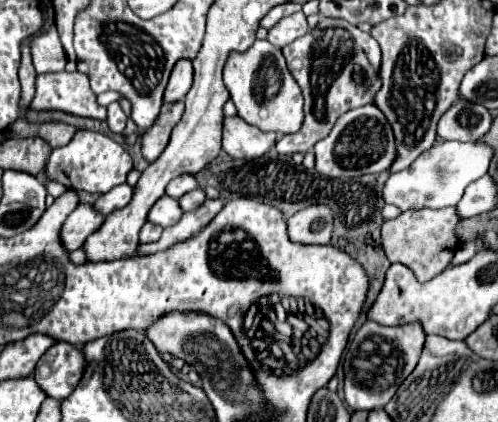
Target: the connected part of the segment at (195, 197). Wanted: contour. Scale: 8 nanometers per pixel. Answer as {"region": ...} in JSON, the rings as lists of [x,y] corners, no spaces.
{"region":[[[194,189],[194,191],[188,191],[186,195],[182,195],[182,197],[178,199],[178,203],[180,203],[180,209],[182,209],[182,211],[194,211],[196,207],[202,205],[204,199],[206,199],[204,191],[202,191],[202,189]]]}

